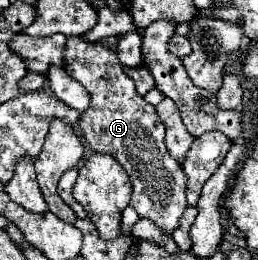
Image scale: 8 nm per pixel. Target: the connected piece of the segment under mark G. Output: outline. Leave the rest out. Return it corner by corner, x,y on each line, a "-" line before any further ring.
71,36
67,38
67,52
63,60
67,74
91,94
91,104
79,120
81,136
95,152
107,152
123,164
133,184
131,206
135,212
171,234
187,208
187,178
181,164
171,158
165,148
165,128
155,112
155,106
147,104
137,94
133,80
125,74
113,50
95,42
85,42
81,36

